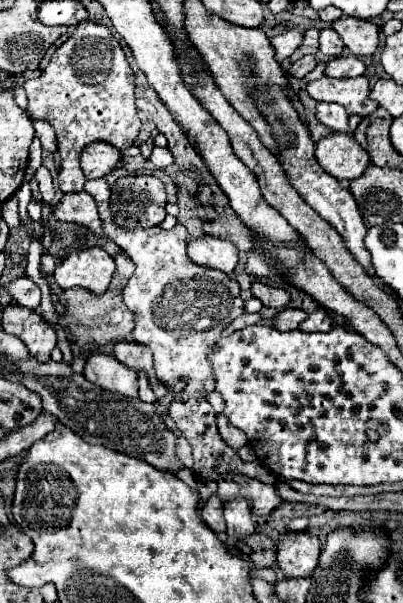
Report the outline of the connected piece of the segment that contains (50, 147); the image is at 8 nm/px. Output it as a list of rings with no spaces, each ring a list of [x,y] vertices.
[[[45,124],[45,132],[37,132],[39,140],[41,140],[41,146],[43,146],[43,152],[45,154],[53,154],[57,150],[57,140],[55,140],[55,132],[53,132],[53,126],[51,124]]]

